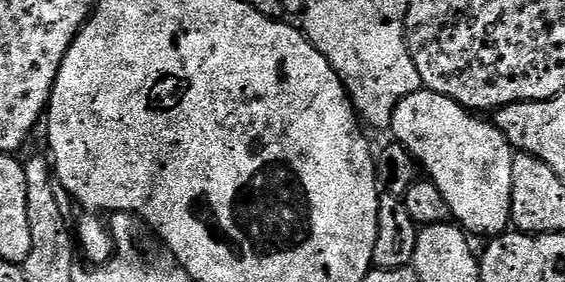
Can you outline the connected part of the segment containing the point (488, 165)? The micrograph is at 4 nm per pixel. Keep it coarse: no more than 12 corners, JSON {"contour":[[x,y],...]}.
{"contour":[[430,89],[391,134],[467,234],[511,228],[515,150]]}

